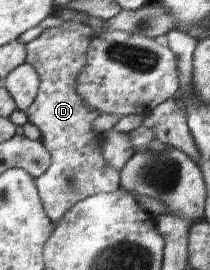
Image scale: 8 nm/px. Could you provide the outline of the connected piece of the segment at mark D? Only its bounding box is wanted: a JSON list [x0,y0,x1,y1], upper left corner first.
[24,20,120,223]

